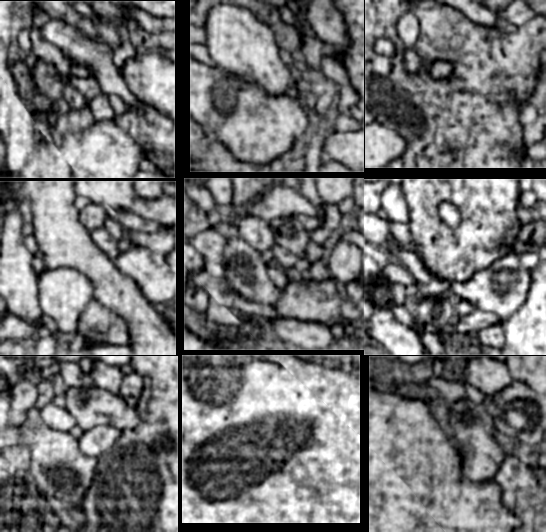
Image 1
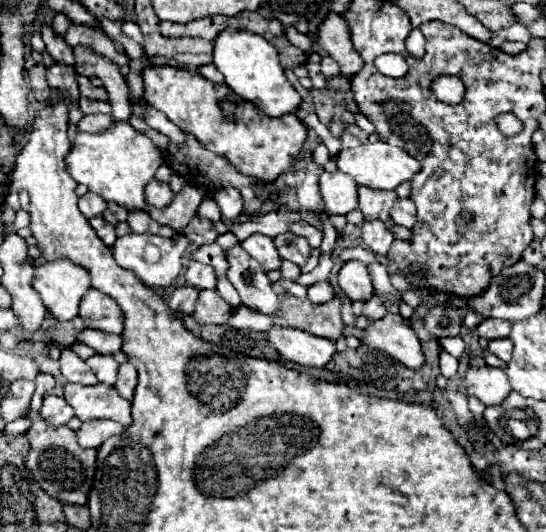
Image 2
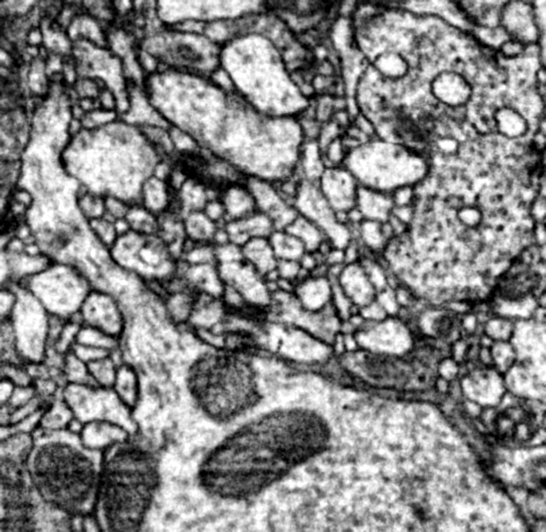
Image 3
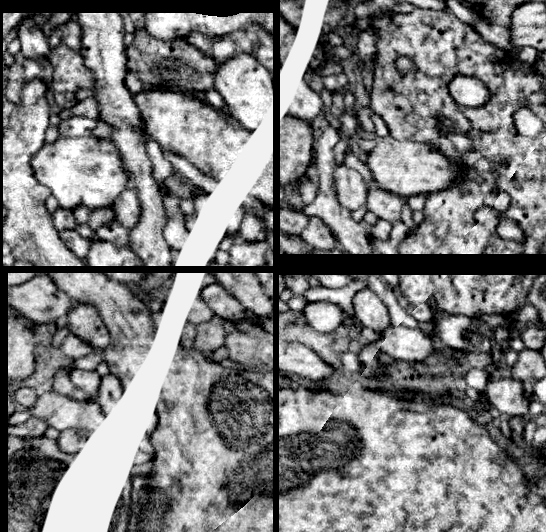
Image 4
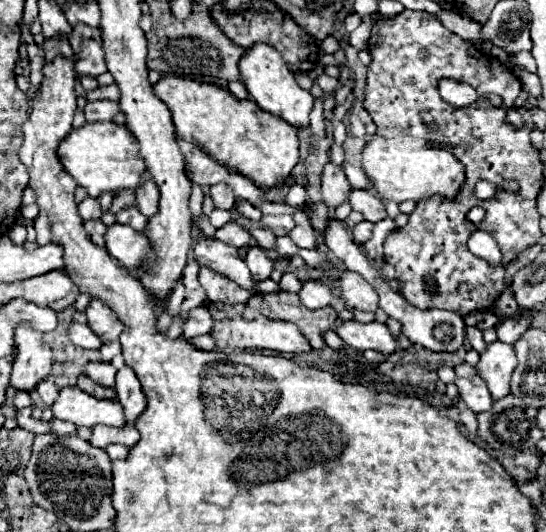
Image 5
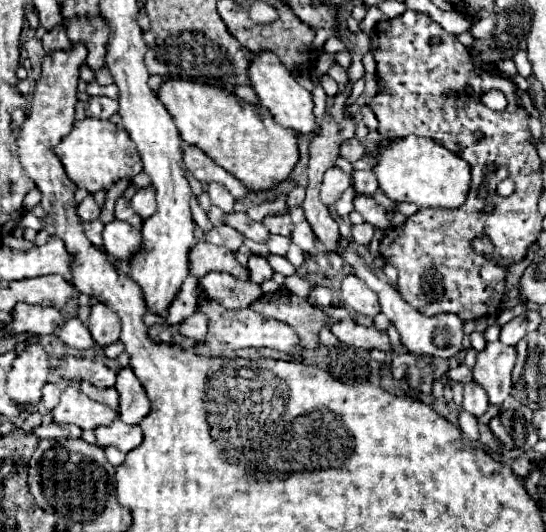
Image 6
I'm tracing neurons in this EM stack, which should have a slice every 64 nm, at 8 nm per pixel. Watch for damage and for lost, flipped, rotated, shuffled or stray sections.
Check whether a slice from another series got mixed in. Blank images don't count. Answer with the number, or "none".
none

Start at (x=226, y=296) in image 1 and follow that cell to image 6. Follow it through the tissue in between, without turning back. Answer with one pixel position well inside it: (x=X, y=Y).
(x=196, y=327)

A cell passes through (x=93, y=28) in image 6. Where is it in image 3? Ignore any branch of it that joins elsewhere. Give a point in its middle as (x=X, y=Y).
(x=92, y=63)

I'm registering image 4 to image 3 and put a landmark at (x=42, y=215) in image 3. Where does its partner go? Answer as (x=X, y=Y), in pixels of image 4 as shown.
(x=14, y=226)

